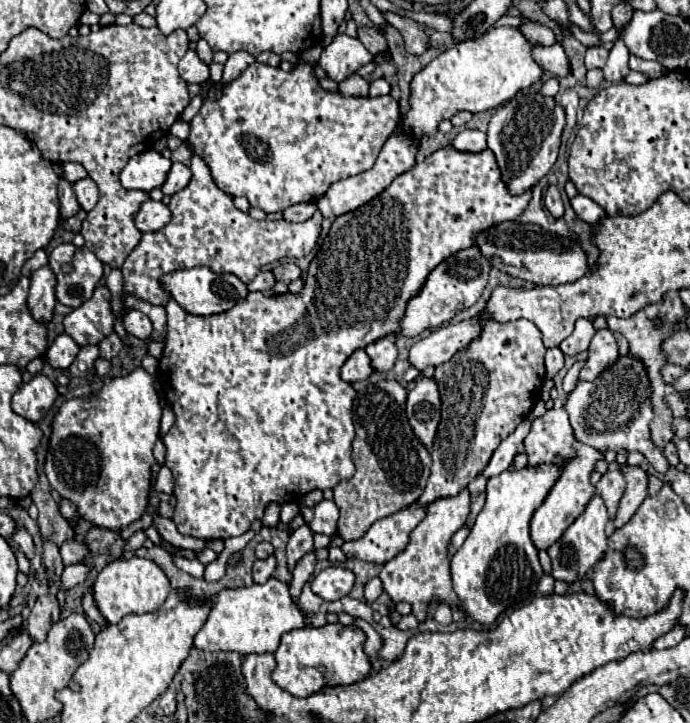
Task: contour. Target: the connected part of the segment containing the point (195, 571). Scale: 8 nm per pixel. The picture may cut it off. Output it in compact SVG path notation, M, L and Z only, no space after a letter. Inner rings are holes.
M172 556L174 564L183 570L184 572L190 574L194 578L202 578L205 571L205 565L200 563L197 559L189 560L184 557Z

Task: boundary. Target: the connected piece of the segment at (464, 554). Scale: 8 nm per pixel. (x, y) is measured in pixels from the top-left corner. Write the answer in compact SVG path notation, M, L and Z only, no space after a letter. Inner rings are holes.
M540 465L504 471L488 479L486 505L480 511L472 533L450 561L452 587L460 601L458 607L472 621L492 625L500 613L518 609L536 597L536 585L544 571L538 561L538 549L530 539L528 525L532 513L546 499L558 475L560 467Z

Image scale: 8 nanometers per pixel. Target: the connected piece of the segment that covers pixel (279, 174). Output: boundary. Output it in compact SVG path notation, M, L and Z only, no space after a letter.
M298 61L296 69L290 71L290 73L282 71L280 67L270 67L270 65L264 65L264 63L252 63L252 65L248 65L248 69L238 79L234 79L234 81L230 81L222 87L222 95L218 99L212 101L212 99L204 97L200 113L190 121L188 143L192 147L192 155L198 155L198 157L204 159L204 163L212 171L214 183L226 195L246 197L252 207L260 207L266 213L274 213L274 211L284 211L286 207L298 205L298 203L304 203L304 201L314 203L330 189L332 183L372 169L372 165L376 163L376 153L380 153L380 149L384 147L384 141L394 133L394 129L398 127L398 121L400 121L398 101L394 101L390 95L388 97L342 97L340 93L326 93L324 89L320 89L318 79L312 73L312 65L306 65L302 61Z

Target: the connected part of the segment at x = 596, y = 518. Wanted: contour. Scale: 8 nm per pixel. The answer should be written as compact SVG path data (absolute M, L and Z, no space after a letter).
M594 495L590 499L590 503L586 505L584 513L564 531L564 535L548 549L548 555L552 559L552 577L554 579L562 579L566 583L578 581L586 575L586 571L604 555L606 551L606 525L608 525L610 517L606 511L606 505L602 501L600 495Z

